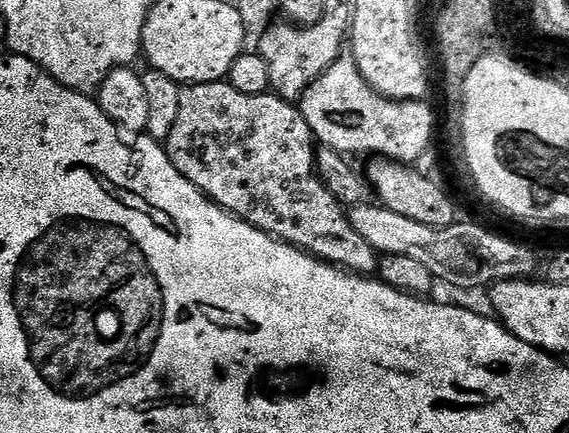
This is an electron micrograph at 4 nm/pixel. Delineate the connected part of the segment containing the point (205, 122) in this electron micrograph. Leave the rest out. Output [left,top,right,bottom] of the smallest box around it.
[164,81,379,275]

